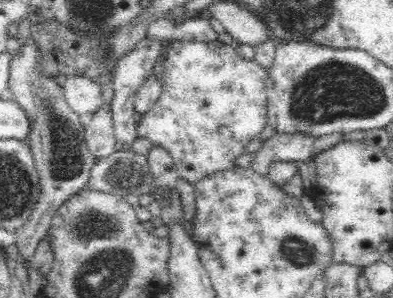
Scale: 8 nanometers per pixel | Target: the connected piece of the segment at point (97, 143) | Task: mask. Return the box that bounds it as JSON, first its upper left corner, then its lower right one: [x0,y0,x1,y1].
[84,105,115,159]

